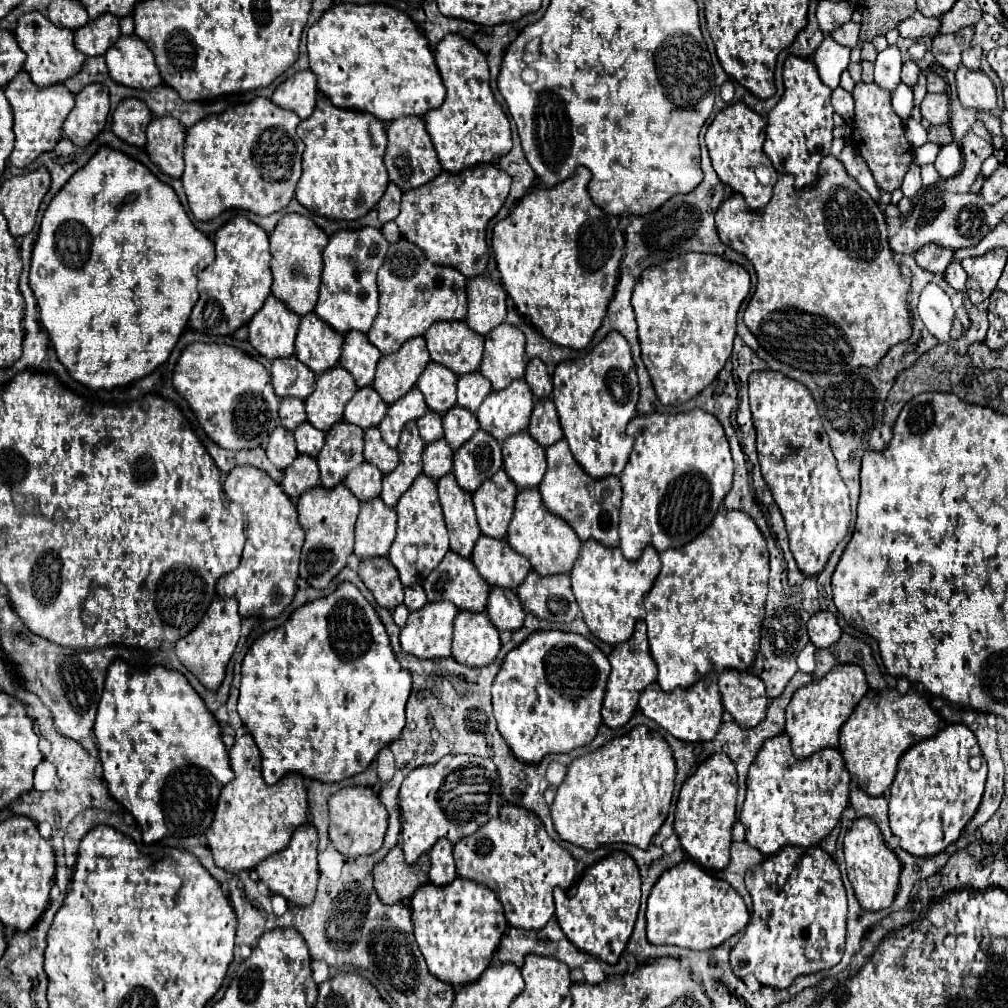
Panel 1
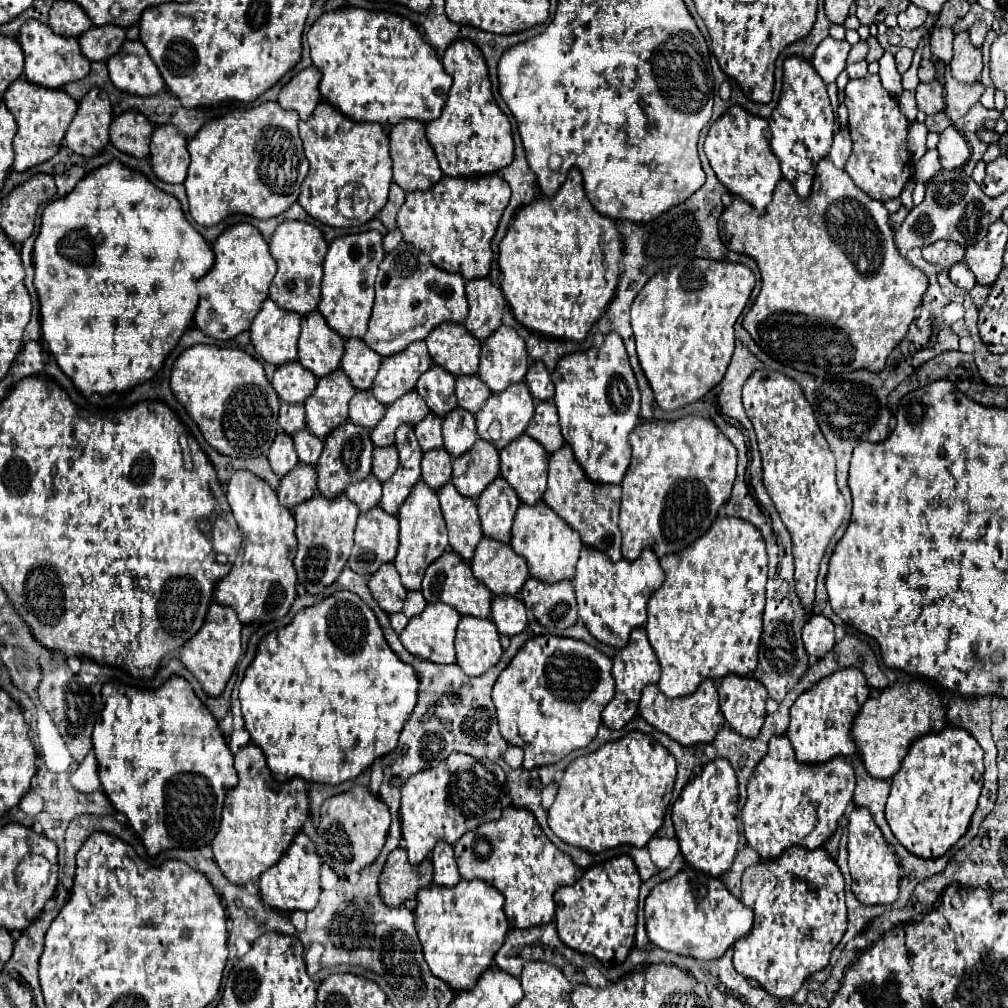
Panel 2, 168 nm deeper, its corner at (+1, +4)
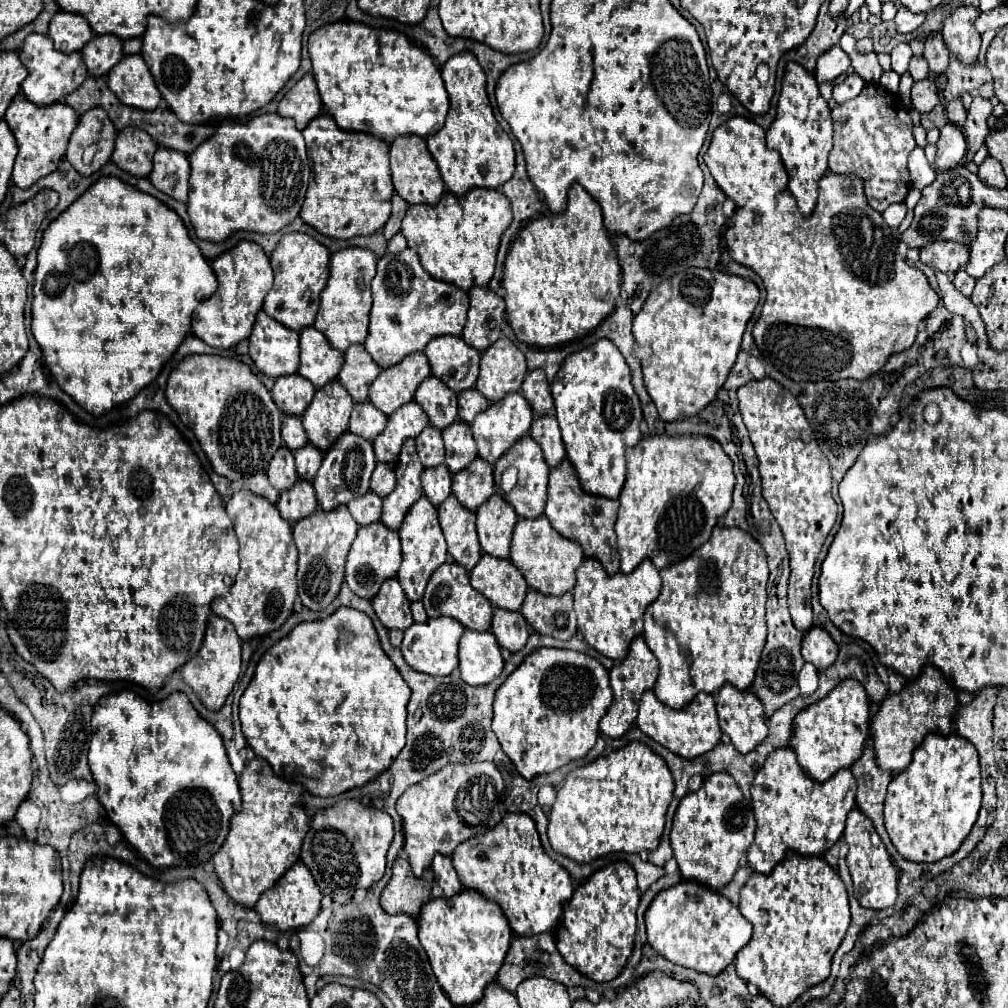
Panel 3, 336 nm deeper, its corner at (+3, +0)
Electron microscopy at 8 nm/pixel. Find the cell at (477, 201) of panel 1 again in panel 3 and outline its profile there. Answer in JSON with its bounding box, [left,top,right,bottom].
[401,188,513,290]

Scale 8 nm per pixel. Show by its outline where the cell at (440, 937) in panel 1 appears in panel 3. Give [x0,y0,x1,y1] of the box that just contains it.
[417,888,513,1006]

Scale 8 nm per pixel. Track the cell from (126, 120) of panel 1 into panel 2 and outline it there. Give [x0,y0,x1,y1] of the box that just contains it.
[111,110,155,158]

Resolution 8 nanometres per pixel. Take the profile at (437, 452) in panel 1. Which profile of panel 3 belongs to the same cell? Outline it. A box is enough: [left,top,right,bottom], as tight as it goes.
[421,464,451,506]

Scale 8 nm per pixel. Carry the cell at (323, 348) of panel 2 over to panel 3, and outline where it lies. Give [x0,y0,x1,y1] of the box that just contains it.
[297,326,343,388]

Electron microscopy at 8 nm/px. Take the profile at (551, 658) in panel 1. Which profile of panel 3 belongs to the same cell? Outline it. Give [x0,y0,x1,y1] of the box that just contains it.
[493,648,613,780]

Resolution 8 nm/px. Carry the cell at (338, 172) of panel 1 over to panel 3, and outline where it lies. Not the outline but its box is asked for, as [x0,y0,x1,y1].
[299,114,391,238]

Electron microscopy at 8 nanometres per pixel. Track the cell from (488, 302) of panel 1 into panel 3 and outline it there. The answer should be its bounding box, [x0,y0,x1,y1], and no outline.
[463,286,503,350]

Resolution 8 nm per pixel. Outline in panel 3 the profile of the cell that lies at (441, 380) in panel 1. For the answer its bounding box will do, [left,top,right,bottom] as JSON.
[415,376,457,430]

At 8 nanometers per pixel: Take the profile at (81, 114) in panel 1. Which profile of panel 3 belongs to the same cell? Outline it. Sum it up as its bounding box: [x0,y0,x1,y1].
[65,106,115,176]

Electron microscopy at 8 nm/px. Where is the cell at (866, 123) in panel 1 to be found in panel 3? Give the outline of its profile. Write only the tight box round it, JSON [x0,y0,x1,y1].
[829,86,915,212]

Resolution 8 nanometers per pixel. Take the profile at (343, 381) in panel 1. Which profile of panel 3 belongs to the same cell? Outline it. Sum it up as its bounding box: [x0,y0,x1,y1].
[301,380,353,452]

